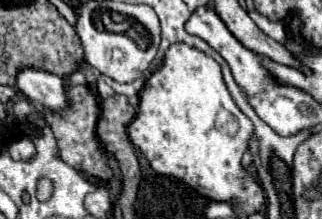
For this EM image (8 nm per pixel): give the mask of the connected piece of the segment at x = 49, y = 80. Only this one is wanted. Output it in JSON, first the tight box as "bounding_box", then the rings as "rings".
{"bounding_box":[18,69,66,113],"rings":[[[24,69],[18,73],[18,89],[36,105],[60,113],[66,107],[66,85],[62,77],[40,71],[40,69]]]}

